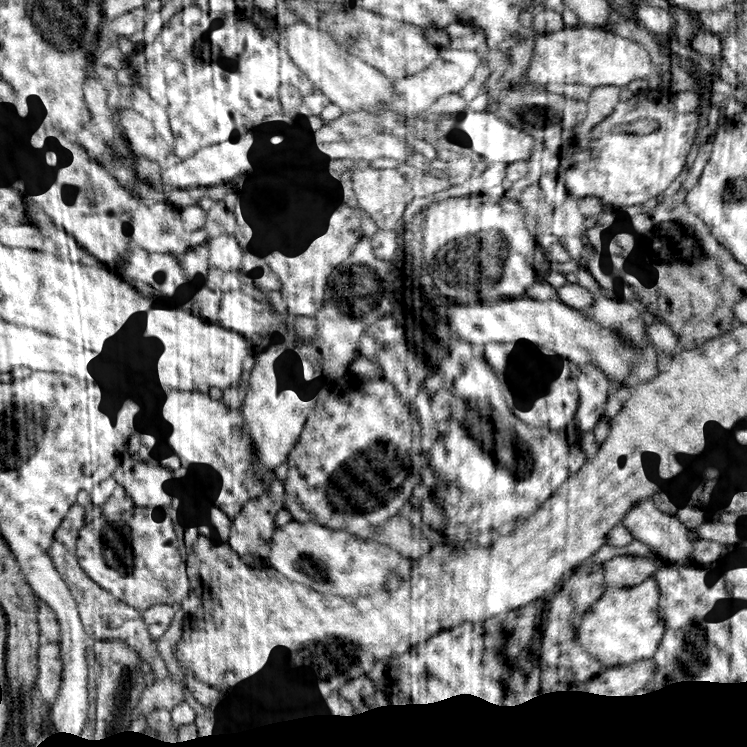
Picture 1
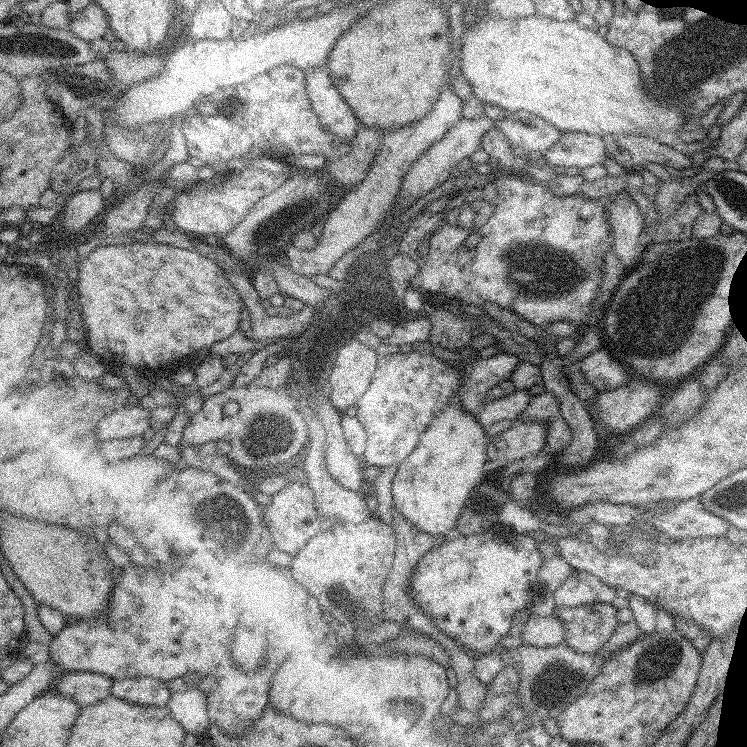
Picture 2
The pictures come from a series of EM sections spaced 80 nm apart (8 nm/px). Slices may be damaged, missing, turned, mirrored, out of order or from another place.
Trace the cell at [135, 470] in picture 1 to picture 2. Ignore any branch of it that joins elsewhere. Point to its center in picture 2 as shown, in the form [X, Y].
[545, 630]

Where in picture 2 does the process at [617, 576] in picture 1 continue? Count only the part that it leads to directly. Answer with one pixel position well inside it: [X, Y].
[86, 688]

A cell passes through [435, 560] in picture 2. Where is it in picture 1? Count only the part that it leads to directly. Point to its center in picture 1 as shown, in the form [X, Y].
[216, 449]

